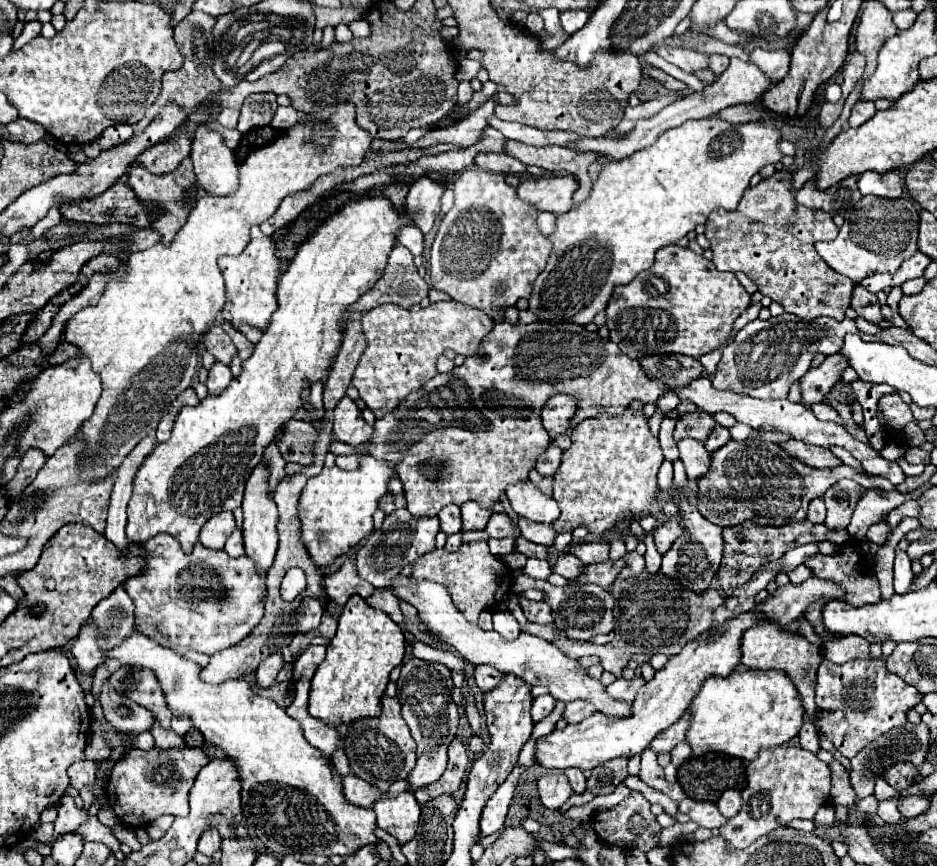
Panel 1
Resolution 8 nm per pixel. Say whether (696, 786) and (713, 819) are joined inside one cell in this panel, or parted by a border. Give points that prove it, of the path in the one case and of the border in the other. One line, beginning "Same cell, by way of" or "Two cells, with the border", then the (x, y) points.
Two cells, with the border (686, 797), (692, 798), (696, 801), (716, 803)

